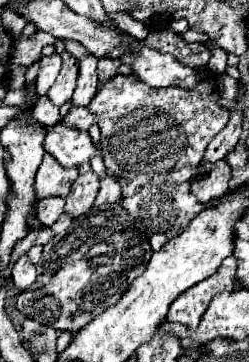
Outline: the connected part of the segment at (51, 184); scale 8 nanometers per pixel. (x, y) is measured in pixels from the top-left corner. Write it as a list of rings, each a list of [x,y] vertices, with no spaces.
[[[50,154],[44,156],[38,172],[36,172],[36,180],[34,180],[34,190],[36,190],[36,198],[46,198],[46,196],[66,196],[72,182],[76,180],[78,170],[76,168],[62,168],[58,164],[58,160]]]

